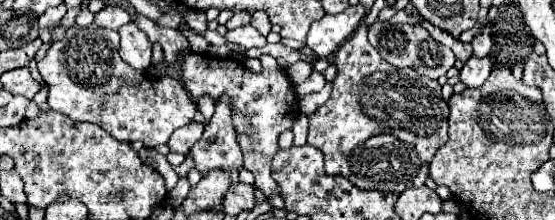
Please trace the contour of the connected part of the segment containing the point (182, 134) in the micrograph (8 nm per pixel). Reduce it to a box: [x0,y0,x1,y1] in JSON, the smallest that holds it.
[169,122,203,154]

